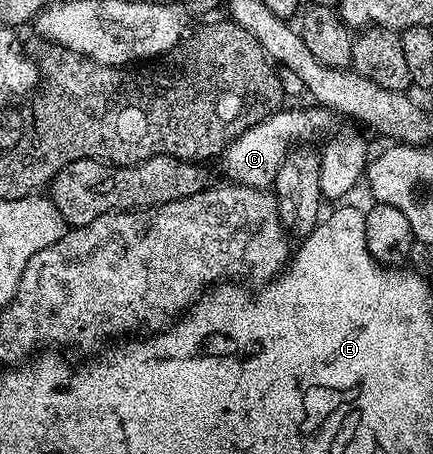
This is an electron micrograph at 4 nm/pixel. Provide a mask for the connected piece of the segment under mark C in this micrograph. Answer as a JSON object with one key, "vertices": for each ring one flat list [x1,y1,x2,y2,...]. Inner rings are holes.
{"vertices":[[322,107,287,108,280,108,279,112,271,113,261,123,250,125,240,137,227,144,221,154,221,162,223,161,223,169,227,172,228,182,270,190,274,186,277,171,293,148,293,143,315,143,311,141,319,140,322,142,332,132,330,129,334,127,335,121,337,122,336,114]]}

